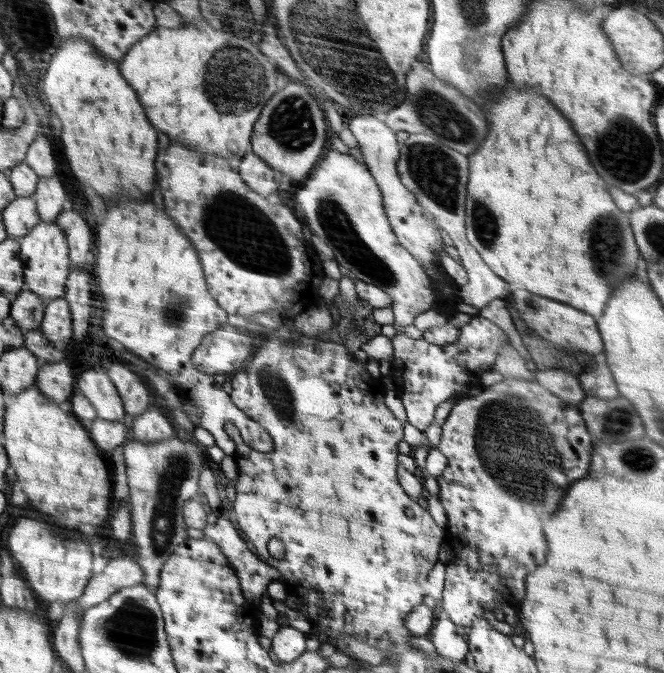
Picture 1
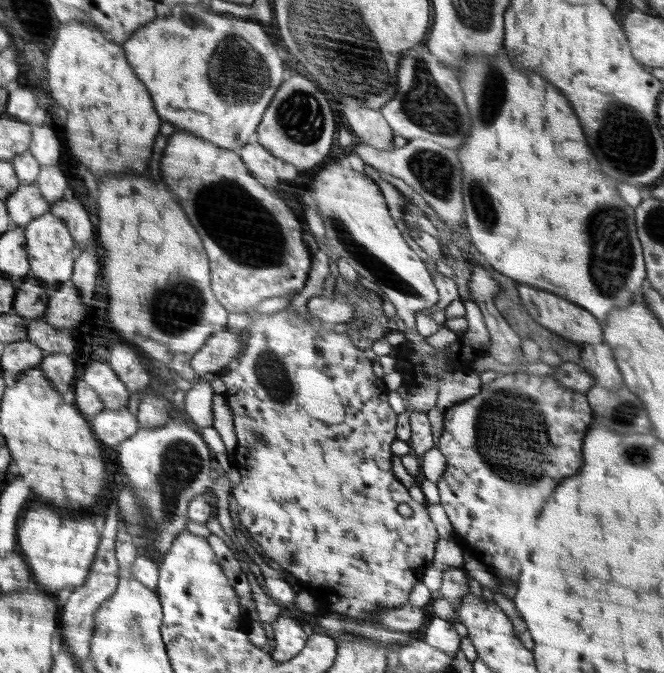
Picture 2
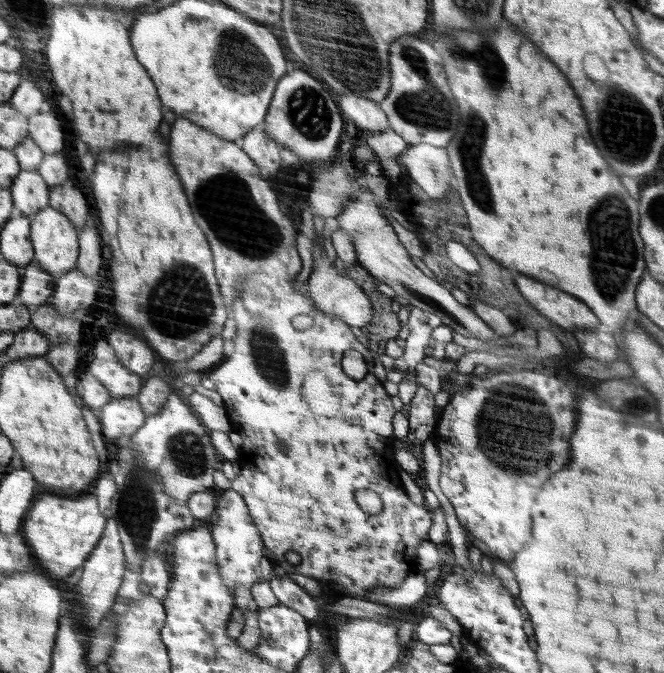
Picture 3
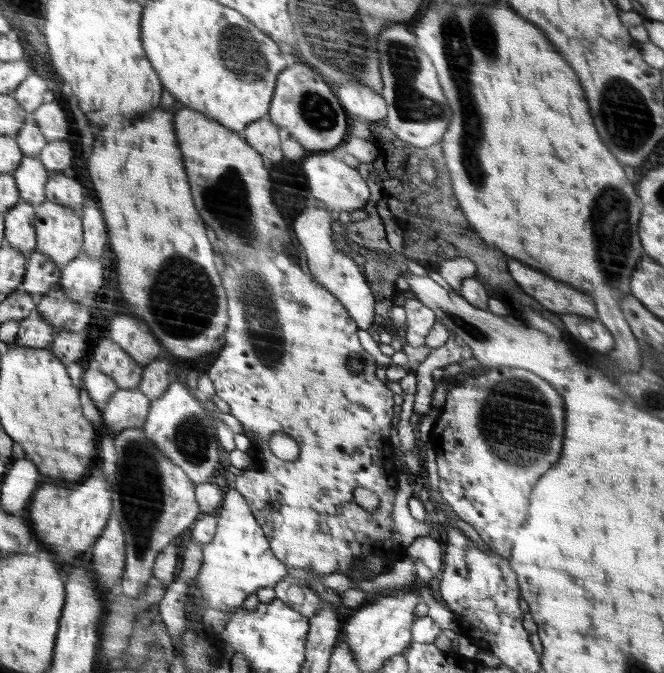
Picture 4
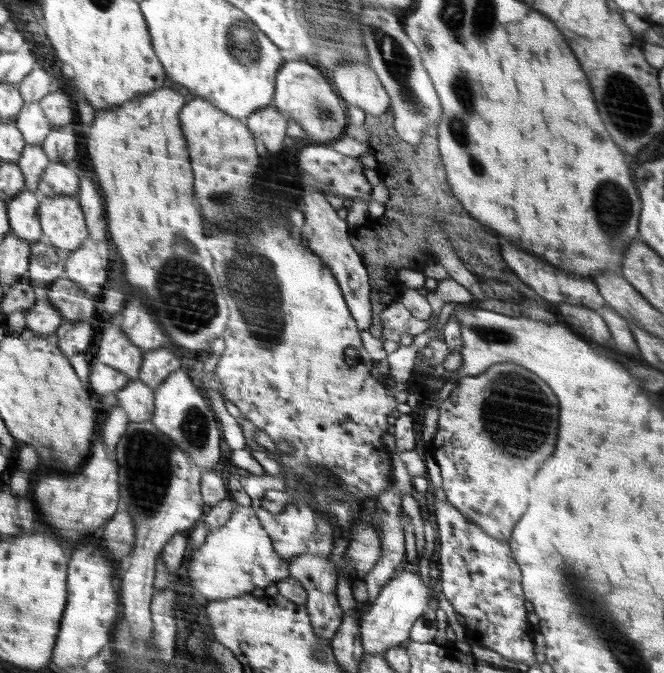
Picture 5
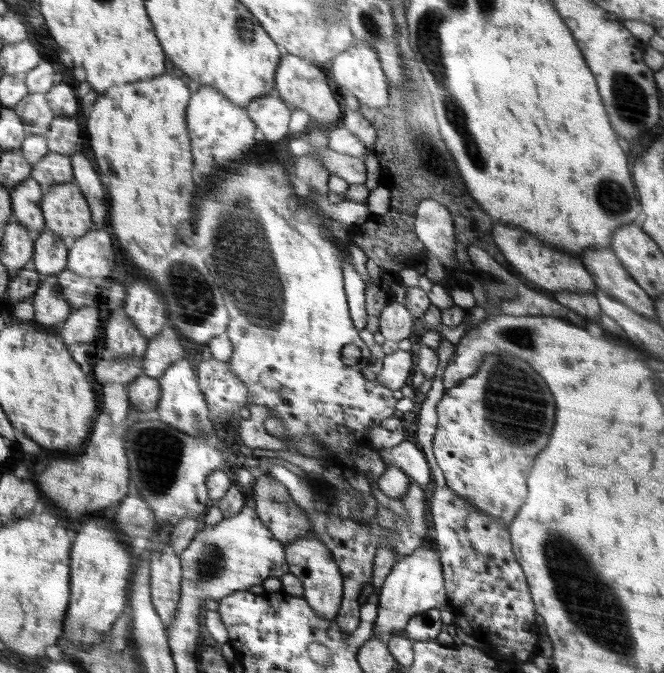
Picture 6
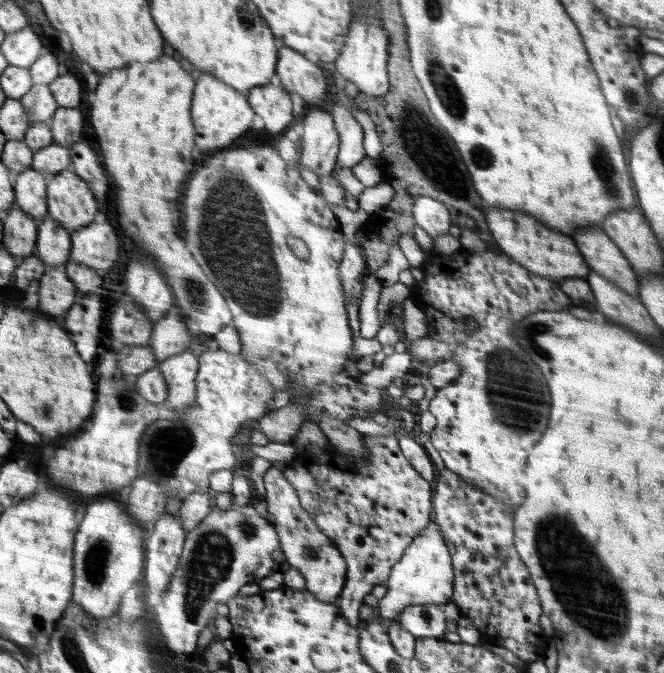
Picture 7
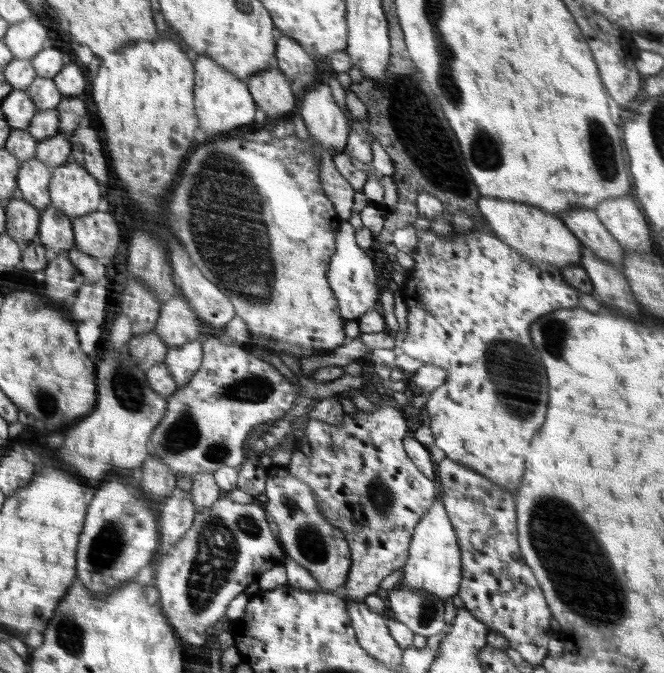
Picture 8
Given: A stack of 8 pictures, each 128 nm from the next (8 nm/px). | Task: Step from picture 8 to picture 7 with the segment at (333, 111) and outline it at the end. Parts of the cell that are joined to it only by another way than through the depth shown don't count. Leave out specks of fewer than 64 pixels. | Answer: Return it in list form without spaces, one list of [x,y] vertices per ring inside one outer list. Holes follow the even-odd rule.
[[[308,106],[308,111],[303,118],[303,135],[299,147],[302,149],[300,154],[300,166],[314,172],[319,179],[332,176],[337,162],[339,152],[340,137],[334,128],[333,116],[330,108],[322,106]]]

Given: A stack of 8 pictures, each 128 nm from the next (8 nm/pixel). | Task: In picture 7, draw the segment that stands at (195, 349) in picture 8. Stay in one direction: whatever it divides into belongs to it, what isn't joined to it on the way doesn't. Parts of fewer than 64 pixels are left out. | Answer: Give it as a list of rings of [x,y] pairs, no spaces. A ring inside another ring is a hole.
[[[189,351],[167,358],[158,365],[168,387],[168,396],[163,402],[176,412],[189,408],[197,400],[197,370],[199,358]]]

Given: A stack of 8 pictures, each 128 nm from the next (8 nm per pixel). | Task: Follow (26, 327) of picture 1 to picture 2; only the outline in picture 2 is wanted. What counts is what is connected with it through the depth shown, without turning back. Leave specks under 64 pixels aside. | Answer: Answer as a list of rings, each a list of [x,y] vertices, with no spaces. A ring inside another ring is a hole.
[[[32,276],[24,280],[19,287],[14,310],[20,316],[28,318],[30,323],[34,319],[47,316],[52,297],[43,282]]]

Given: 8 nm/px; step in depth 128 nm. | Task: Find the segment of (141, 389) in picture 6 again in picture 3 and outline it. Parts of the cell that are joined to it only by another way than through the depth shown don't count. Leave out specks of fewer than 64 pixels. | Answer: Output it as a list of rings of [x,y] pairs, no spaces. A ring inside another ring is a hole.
[[[123,396],[105,404],[98,418],[104,440],[122,442],[145,423],[147,416],[136,396]]]

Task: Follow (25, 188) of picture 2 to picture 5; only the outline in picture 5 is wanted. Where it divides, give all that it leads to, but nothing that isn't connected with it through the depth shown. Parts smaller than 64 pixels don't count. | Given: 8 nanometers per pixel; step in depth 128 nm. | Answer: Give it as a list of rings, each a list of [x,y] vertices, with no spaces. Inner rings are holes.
[[[29,144],[18,164],[20,164],[24,175],[26,175],[26,187],[34,193],[40,193],[42,177],[48,171],[48,167],[52,165],[43,145]]]

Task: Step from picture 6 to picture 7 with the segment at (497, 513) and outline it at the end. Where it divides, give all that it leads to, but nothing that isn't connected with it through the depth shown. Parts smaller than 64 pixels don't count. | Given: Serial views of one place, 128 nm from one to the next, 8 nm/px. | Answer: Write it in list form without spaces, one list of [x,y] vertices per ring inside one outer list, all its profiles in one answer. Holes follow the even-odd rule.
[[[488,247],[486,253],[471,253],[468,250],[461,248],[454,255],[442,256],[438,255],[438,252],[431,251],[428,256],[427,262],[422,266],[423,279],[420,282],[416,281],[413,286],[413,294],[419,299],[420,310],[426,314],[427,318],[427,333],[423,338],[410,341],[408,345],[408,352],[412,353],[412,356],[418,358],[421,361],[427,361],[430,359],[442,359],[444,361],[448,359],[454,359],[461,368],[461,376],[454,380],[450,385],[438,388],[434,398],[429,402],[429,411],[432,416],[436,417],[437,425],[432,429],[431,443],[433,447],[439,452],[441,459],[443,460],[445,468],[460,474],[461,478],[472,486],[477,486],[485,494],[490,495],[492,498],[497,498],[500,502],[506,503],[508,508],[517,508],[523,504],[524,488],[522,488],[522,476],[524,476],[524,468],[526,468],[526,460],[528,460],[528,450],[532,450],[532,446],[542,438],[544,430],[548,428],[548,414],[550,414],[550,392],[548,392],[548,386],[546,386],[546,380],[542,376],[542,372],[538,370],[538,366],[532,362],[533,358],[513,339],[511,330],[514,325],[517,325],[518,321],[522,321],[523,318],[529,316],[529,314],[538,311],[564,311],[564,308],[570,306],[570,296],[566,295],[564,291],[559,287],[559,282],[550,280],[549,278],[542,278],[522,266],[521,263],[516,262],[508,254],[504,254],[497,247]],[[469,318],[474,318],[478,322],[479,328],[470,335],[466,333],[466,321]]]

